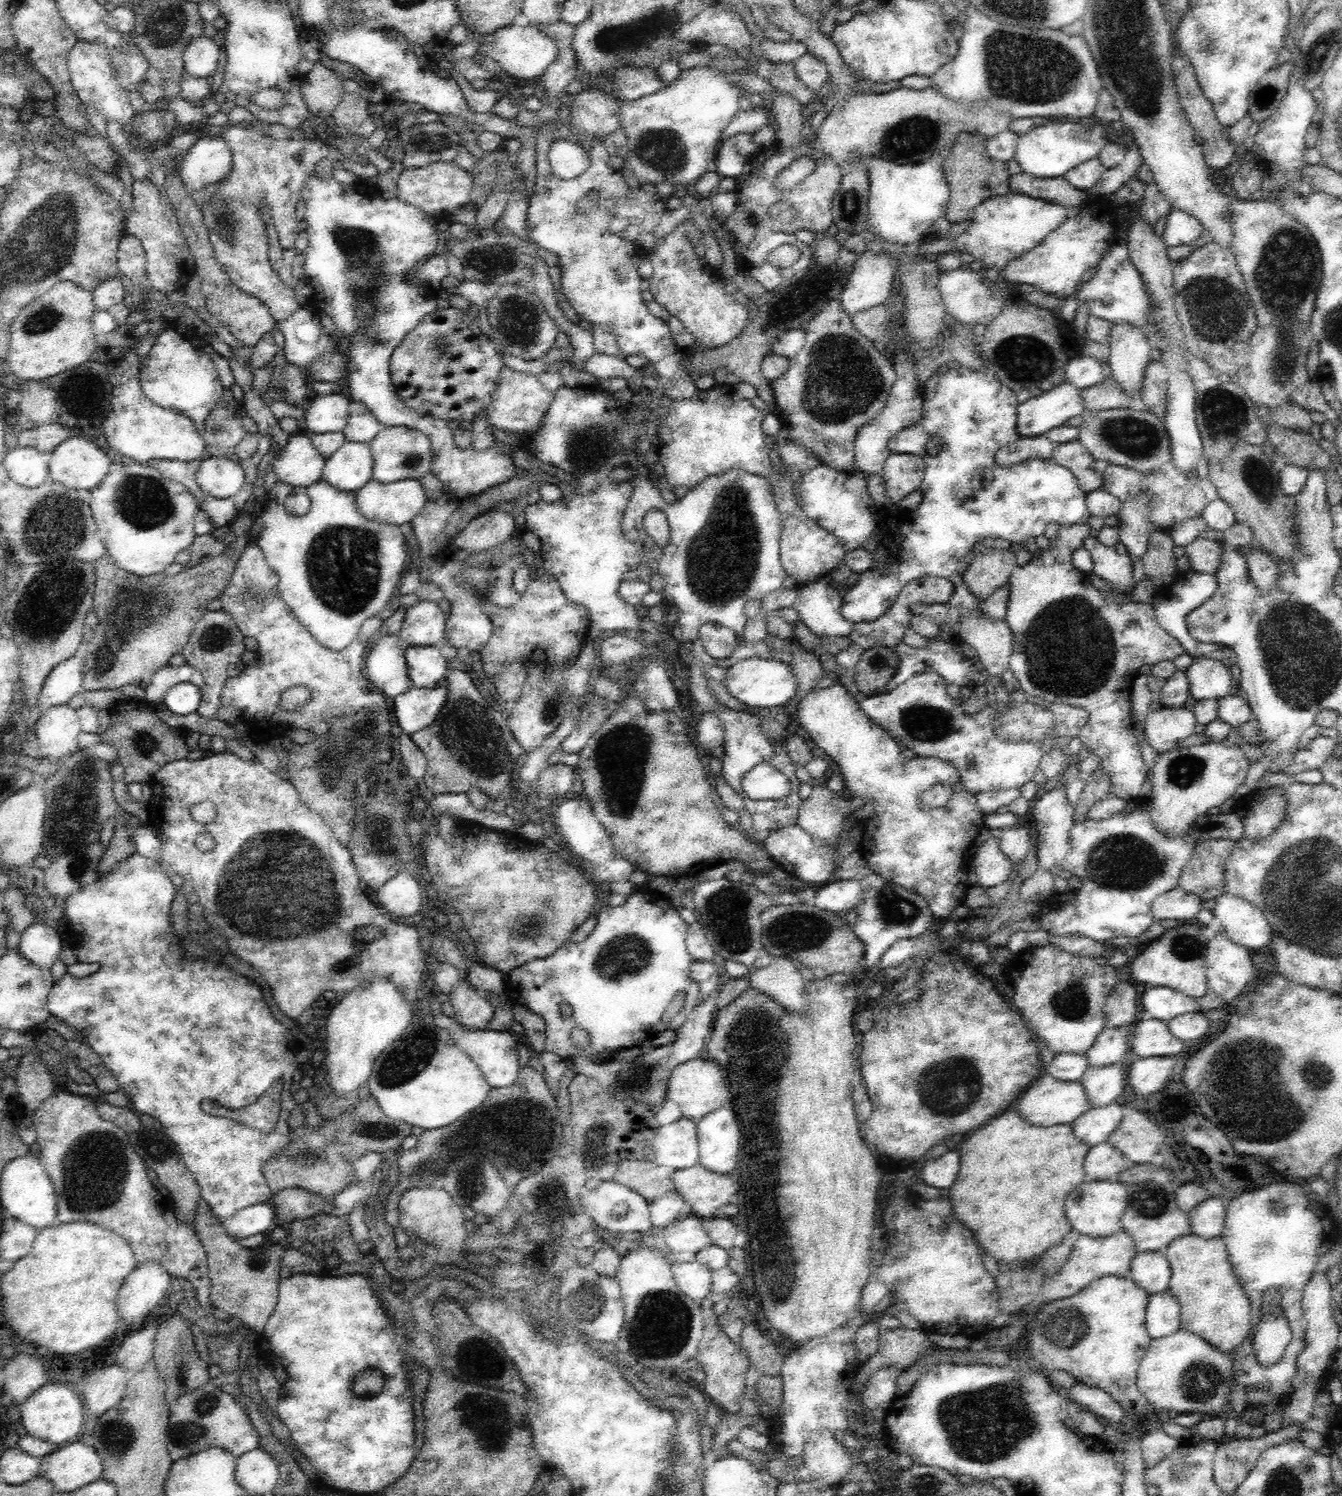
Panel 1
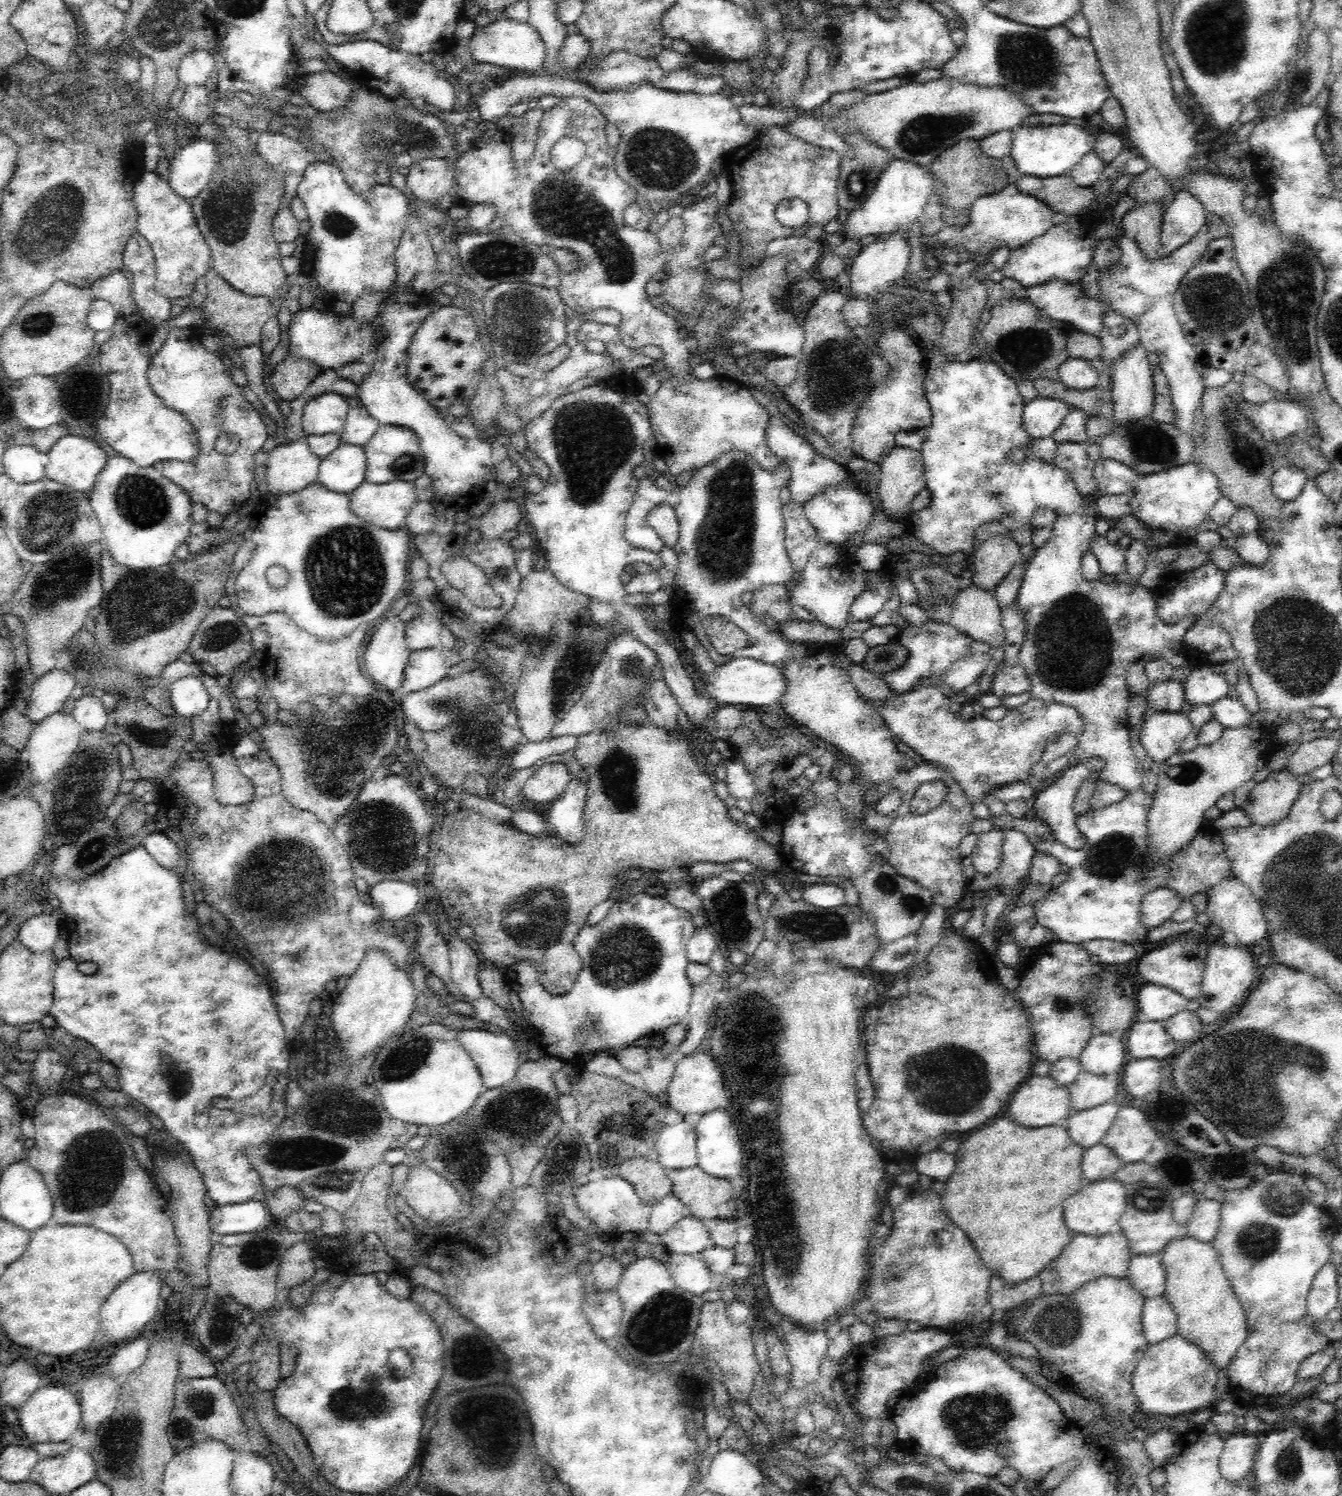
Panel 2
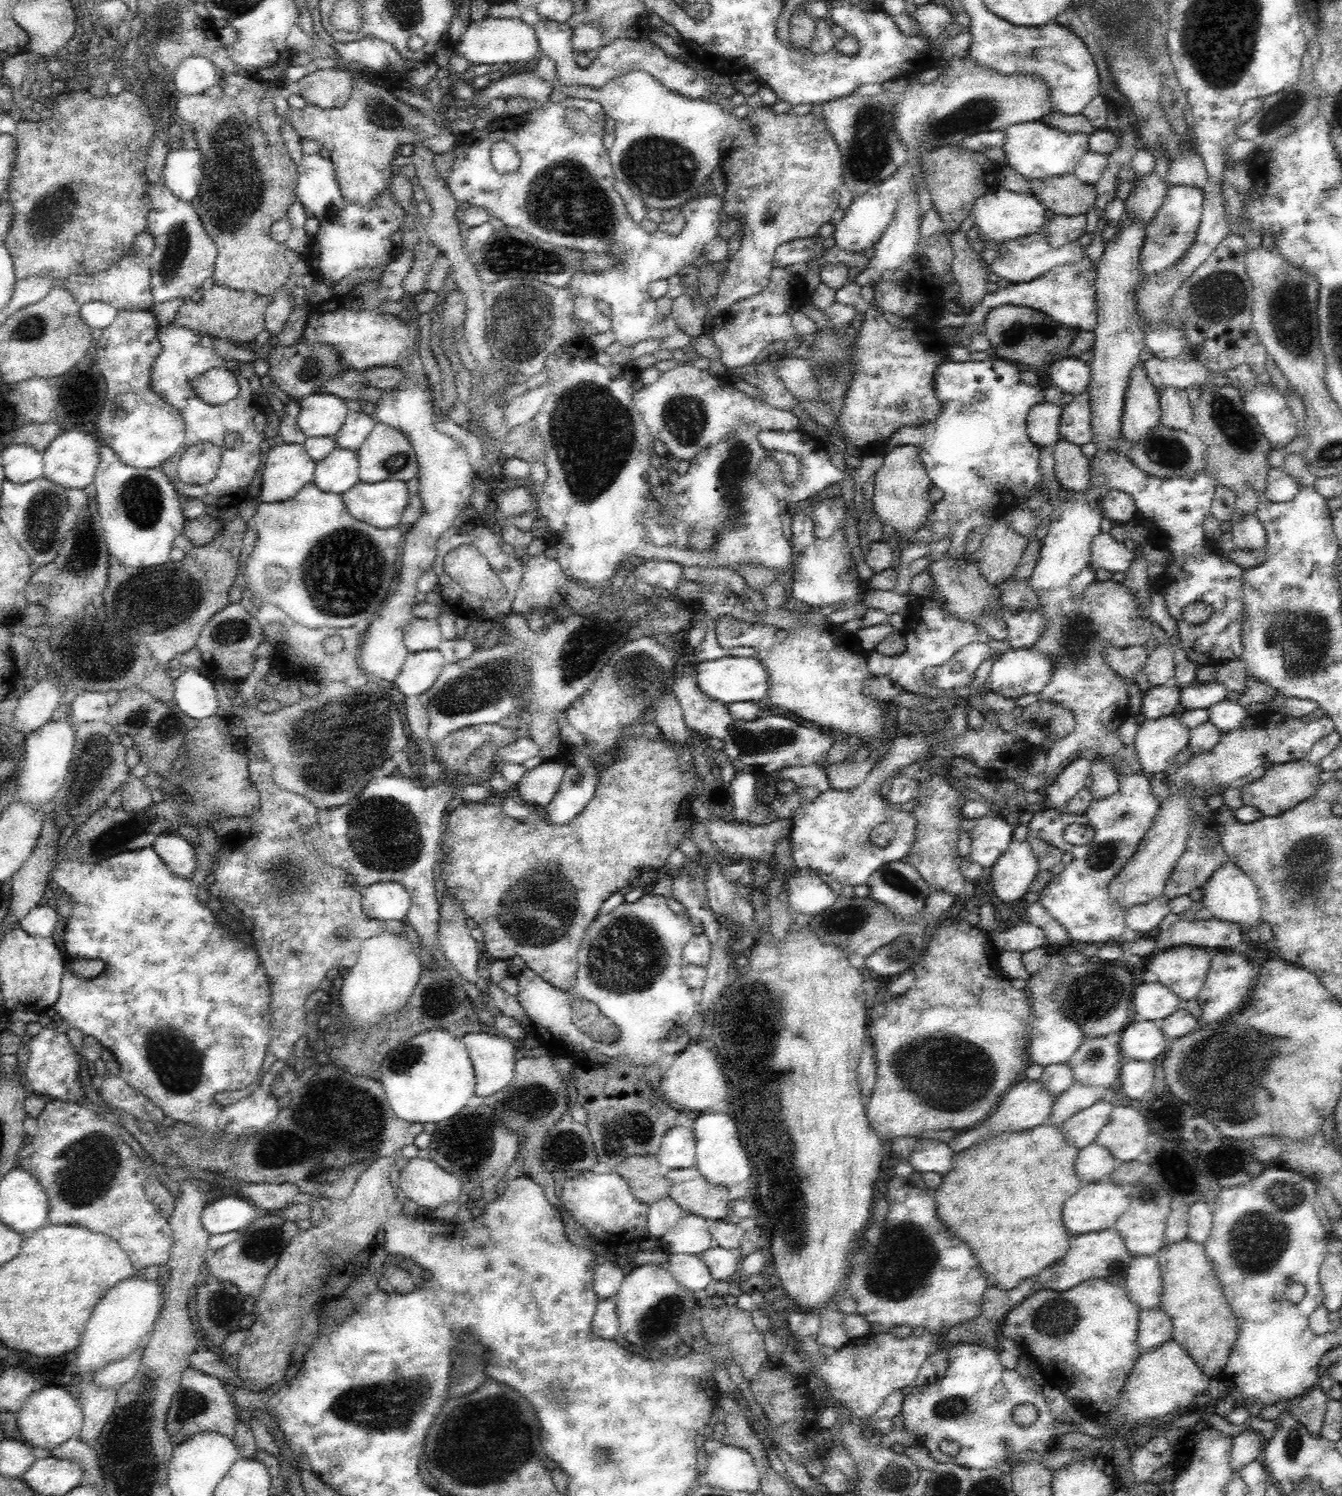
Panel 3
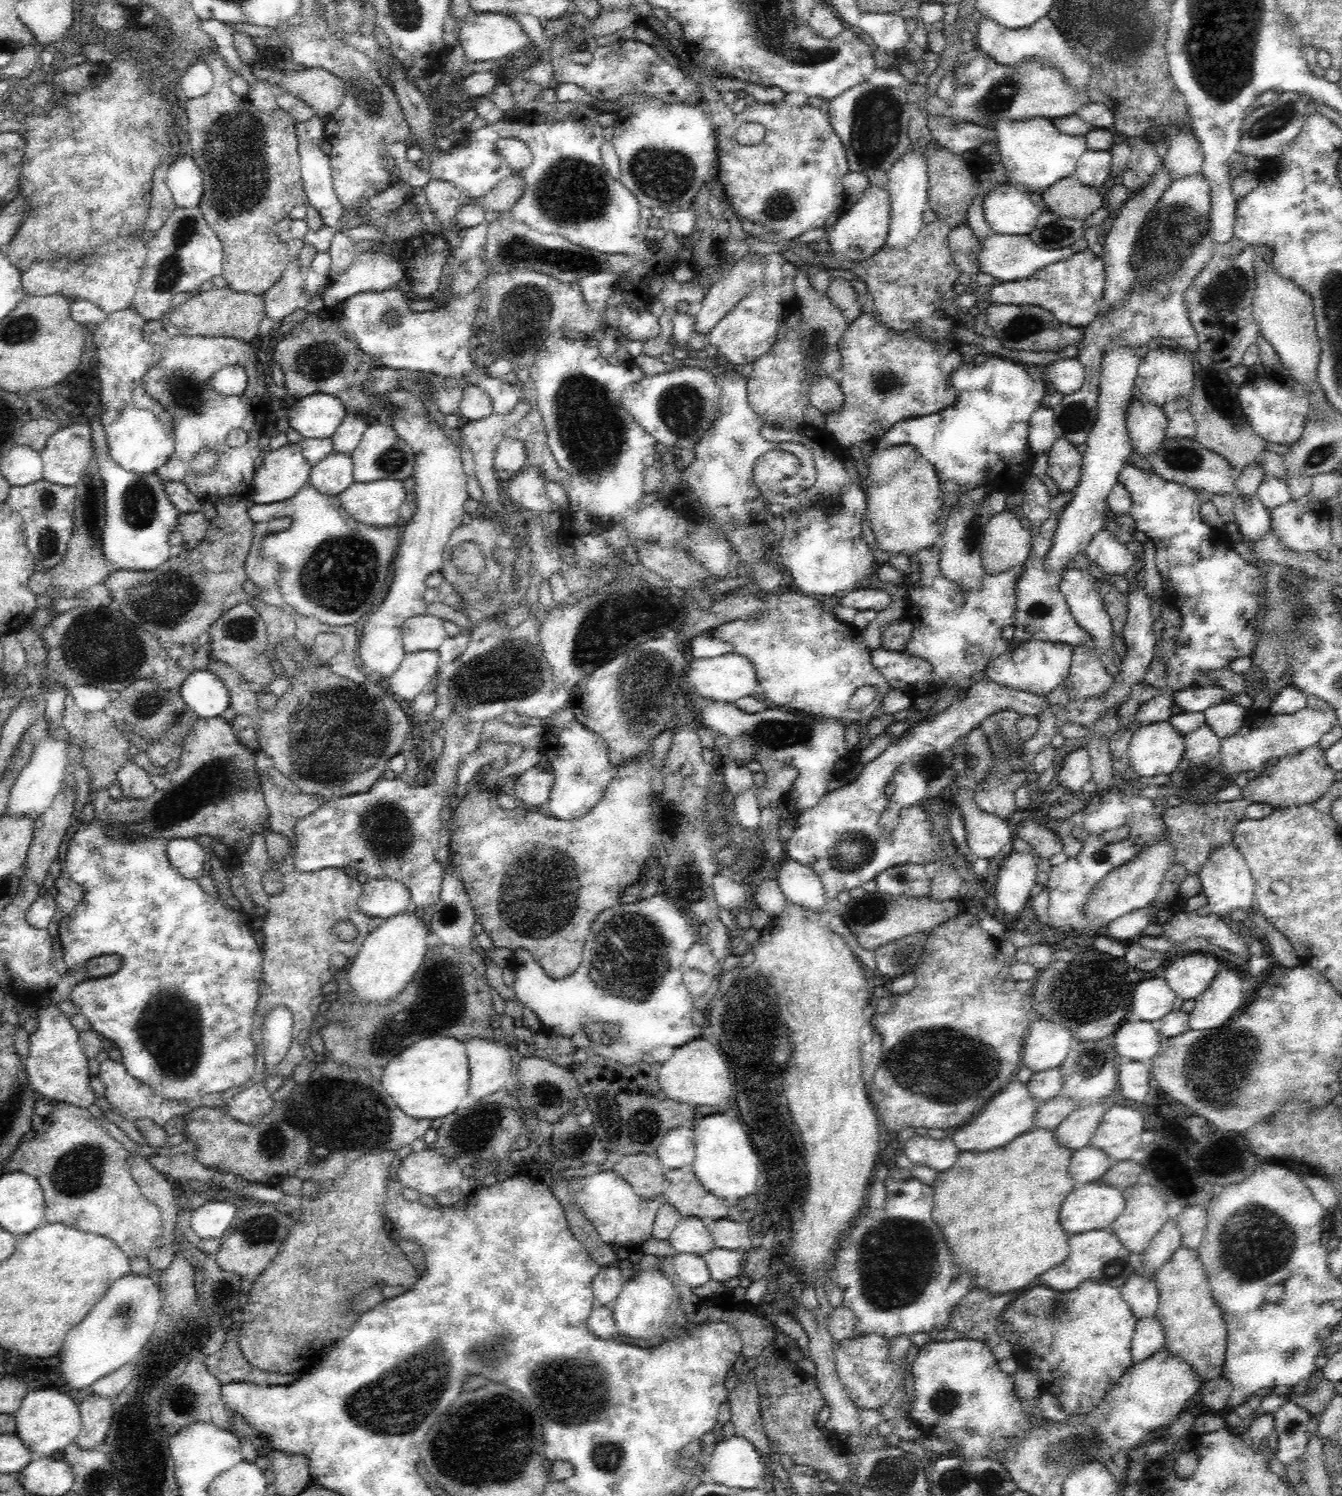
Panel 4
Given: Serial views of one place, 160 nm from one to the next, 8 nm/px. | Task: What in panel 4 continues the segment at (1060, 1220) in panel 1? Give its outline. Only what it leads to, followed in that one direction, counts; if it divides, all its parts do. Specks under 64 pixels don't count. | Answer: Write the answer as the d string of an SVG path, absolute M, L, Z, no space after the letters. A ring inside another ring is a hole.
M1035 1128L1025 1132L1020 1138L1012 1140L1008 1146L1004 1146L1004 1148L1000 1148L1000 1150L988 1150L988 1152L960 1151L960 1156L958 1156L956 1164L952 1166L952 1170L948 1170L948 1172L946 1172L946 1170L944 1170L944 1172L940 1171L936 1174L938 1178L936 1178L934 1184L932 1184L935 1192L933 1196L934 1208L932 1209L932 1218L934 1218L934 1222L940 1226L940 1230L944 1232L944 1238L946 1238L952 1254L954 1254L954 1258L958 1260L960 1268L972 1274L972 1278L974 1278L974 1282L972 1282L973 1286L992 1295L1019 1293L1022 1292L1024 1288L1036 1283L1038 1276L1044 1274L1046 1270L1050 1270L1053 1266L1058 1266L1058 1264L1068 1258L1069 1235L1068 1238L1066 1238L1068 1232L1064 1232L1062 1226L1060 1226L1060 1204L1062 1204L1064 1198L1072 1192L1072 1180L1070 1180L1070 1176L1068 1176L1068 1164L1072 1152L1073 1150L1060 1145L1060 1143L1056 1141L1053 1130Z

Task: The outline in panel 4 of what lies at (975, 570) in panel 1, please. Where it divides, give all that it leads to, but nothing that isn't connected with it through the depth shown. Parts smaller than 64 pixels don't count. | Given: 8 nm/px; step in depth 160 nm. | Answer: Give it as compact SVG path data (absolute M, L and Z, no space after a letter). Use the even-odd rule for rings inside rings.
M1012 505L992 516L983 535L981 548L985 574L1017 570L1023 565L1031 556L1032 534L1020 525L1019 516L1012 511Z

